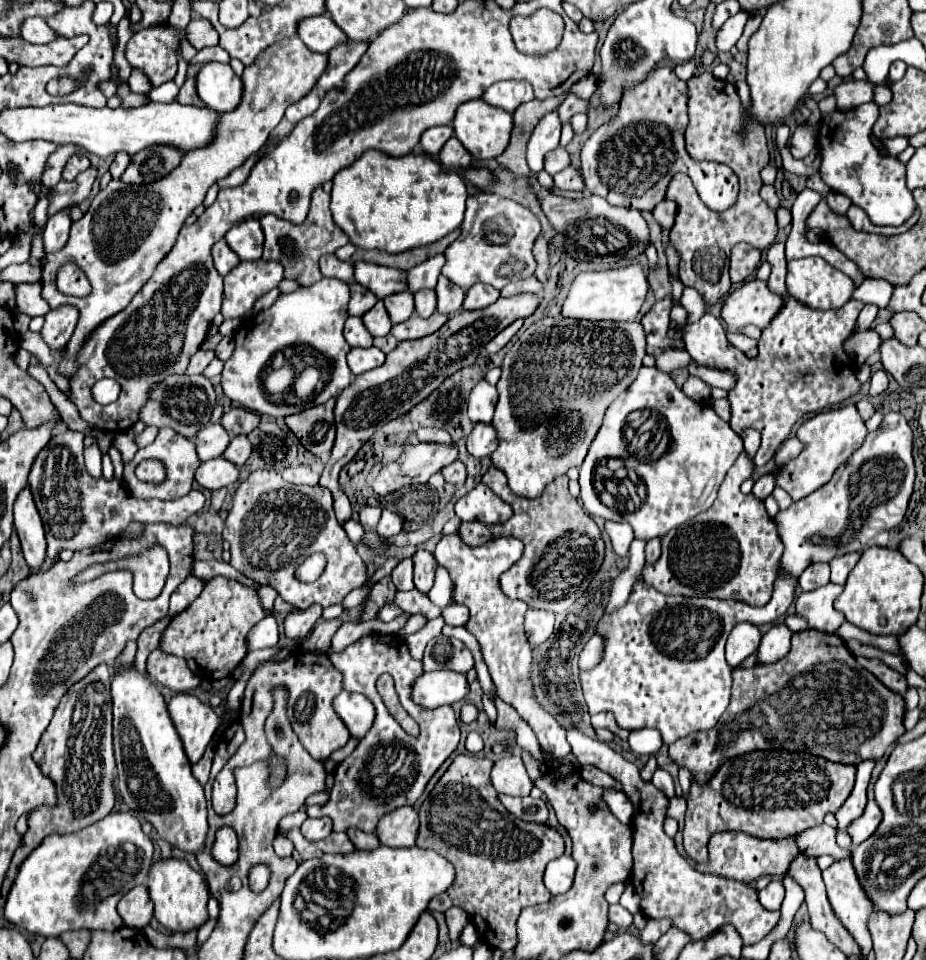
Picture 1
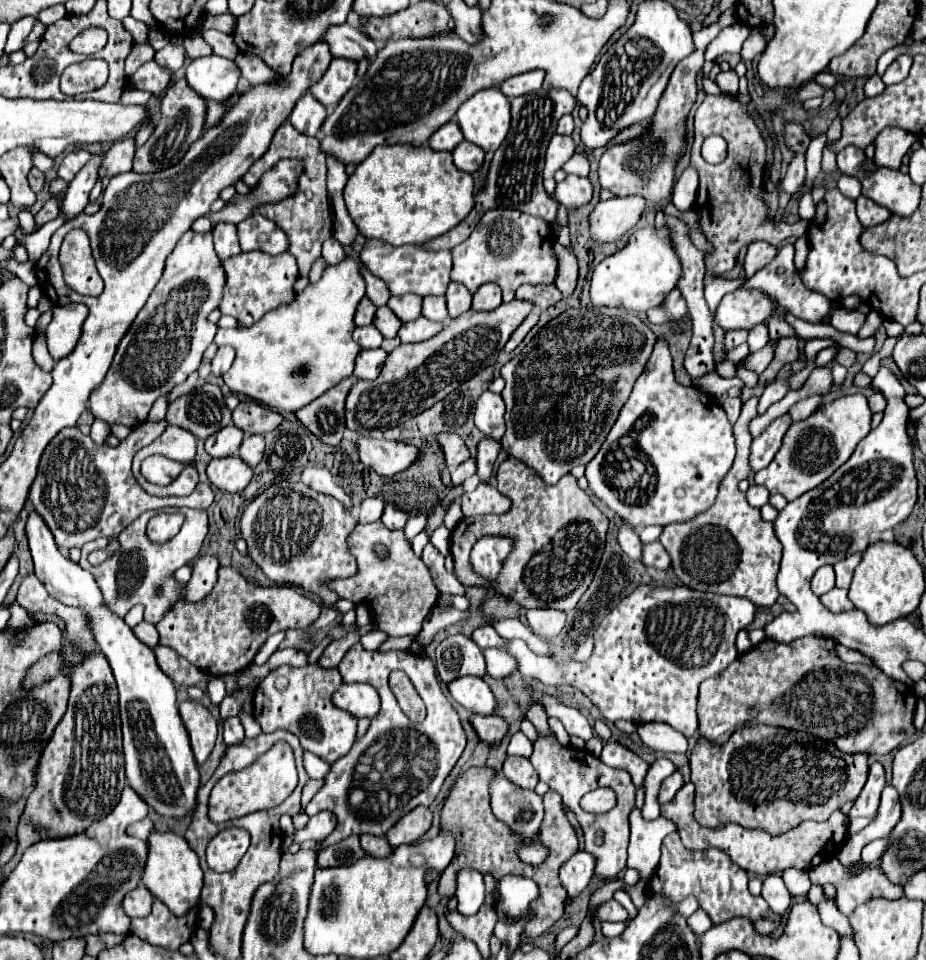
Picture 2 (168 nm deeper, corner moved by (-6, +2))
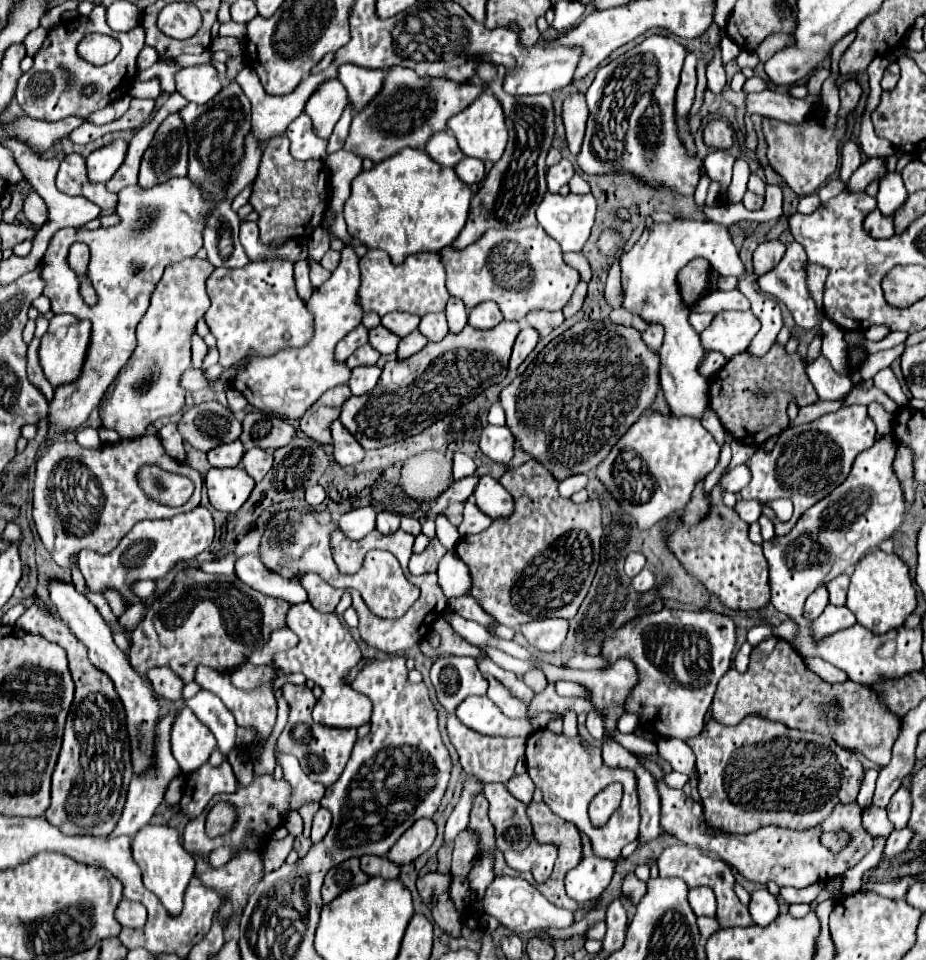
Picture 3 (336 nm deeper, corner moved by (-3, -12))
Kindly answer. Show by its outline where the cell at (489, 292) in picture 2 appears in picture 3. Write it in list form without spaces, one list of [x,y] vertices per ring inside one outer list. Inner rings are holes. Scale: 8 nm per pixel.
[[[484,301],[484,303],[480,303],[480,307],[474,307],[474,309],[470,311],[468,325],[472,325],[474,329],[492,329],[492,327],[496,327],[502,319],[504,319],[504,317],[502,317],[498,305],[496,305],[496,303],[490,303],[490,301]]]

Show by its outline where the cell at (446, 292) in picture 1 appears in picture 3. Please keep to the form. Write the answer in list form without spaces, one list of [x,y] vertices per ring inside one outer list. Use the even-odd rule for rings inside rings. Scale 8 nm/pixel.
[[[450,297],[448,305],[446,305],[446,317],[448,317],[448,327],[452,333],[460,333],[466,327],[466,319],[468,319],[468,311],[464,307],[464,303],[460,303],[460,299]]]

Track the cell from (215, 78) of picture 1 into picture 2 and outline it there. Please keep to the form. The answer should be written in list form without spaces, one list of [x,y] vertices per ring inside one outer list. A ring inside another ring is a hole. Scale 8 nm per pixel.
[[[219,55],[197,57],[187,65],[185,79],[193,91],[197,91],[205,99],[225,101],[229,99],[235,89],[241,71],[231,59]]]

